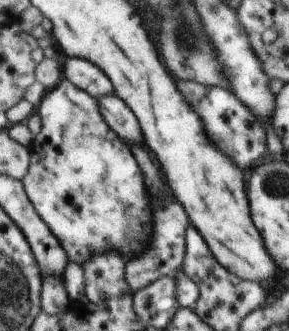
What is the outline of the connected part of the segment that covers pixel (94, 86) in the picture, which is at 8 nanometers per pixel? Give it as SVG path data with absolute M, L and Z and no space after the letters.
M68 57L64 65L64 79L75 83L77 87L92 94L96 99L115 93L111 79L97 65L81 57Z

